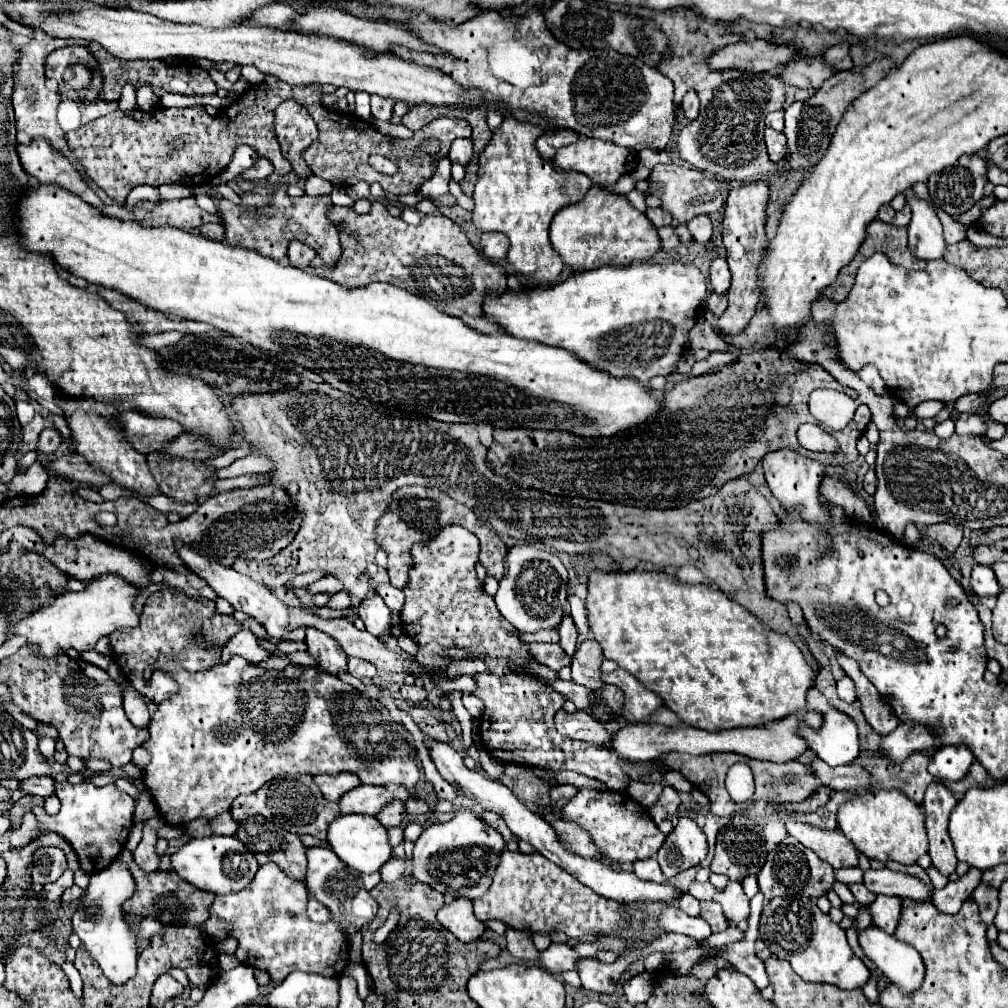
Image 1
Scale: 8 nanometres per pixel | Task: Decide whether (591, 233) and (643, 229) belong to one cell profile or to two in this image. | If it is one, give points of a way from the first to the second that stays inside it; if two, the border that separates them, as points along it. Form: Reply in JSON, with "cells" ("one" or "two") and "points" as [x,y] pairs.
{"cells":"one","points":[[596,220],[606,224],[614,222],[619,228]]}

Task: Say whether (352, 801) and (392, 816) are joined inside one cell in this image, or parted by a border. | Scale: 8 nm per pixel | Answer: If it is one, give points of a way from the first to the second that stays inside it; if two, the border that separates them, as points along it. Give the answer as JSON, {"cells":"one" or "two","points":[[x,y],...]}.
{"cells":"two","points":[[376,816],[377,814],[379,814],[379,812],[381,812],[381,810],[385,806],[387,806],[387,804],[390,804],[395,800],[405,803]]}

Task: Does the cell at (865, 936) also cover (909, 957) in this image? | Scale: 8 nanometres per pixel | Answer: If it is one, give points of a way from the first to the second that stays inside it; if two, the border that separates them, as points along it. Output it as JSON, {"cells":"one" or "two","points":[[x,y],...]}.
{"cells":"one","points":[[868,946]]}

